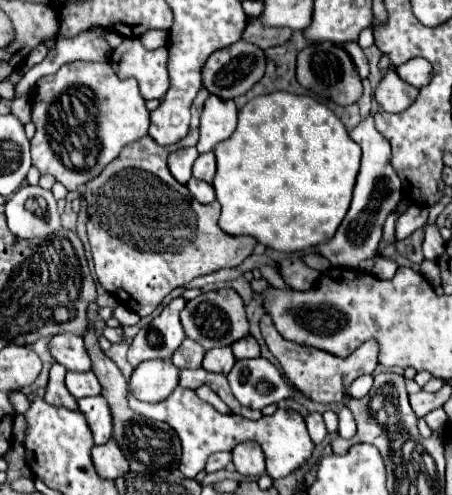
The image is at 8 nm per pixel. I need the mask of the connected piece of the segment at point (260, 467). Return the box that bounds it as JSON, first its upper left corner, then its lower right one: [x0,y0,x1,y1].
[232,442,264,476]

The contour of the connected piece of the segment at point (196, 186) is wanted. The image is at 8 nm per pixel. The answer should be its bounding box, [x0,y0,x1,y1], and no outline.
[186,178,216,204]

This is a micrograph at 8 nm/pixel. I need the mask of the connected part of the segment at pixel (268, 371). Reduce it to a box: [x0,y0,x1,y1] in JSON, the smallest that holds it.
[228,358,290,410]

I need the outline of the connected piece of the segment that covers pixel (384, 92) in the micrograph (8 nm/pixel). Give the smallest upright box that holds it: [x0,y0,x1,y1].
[376,72,418,112]

